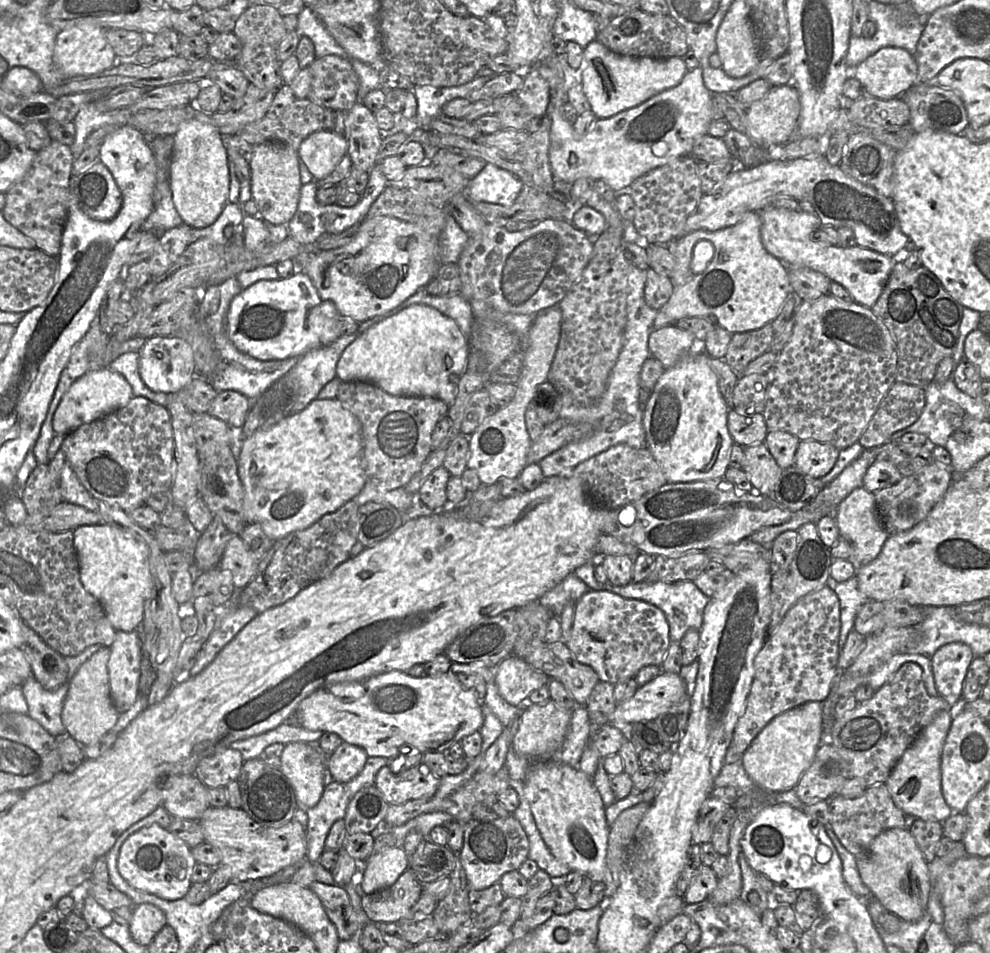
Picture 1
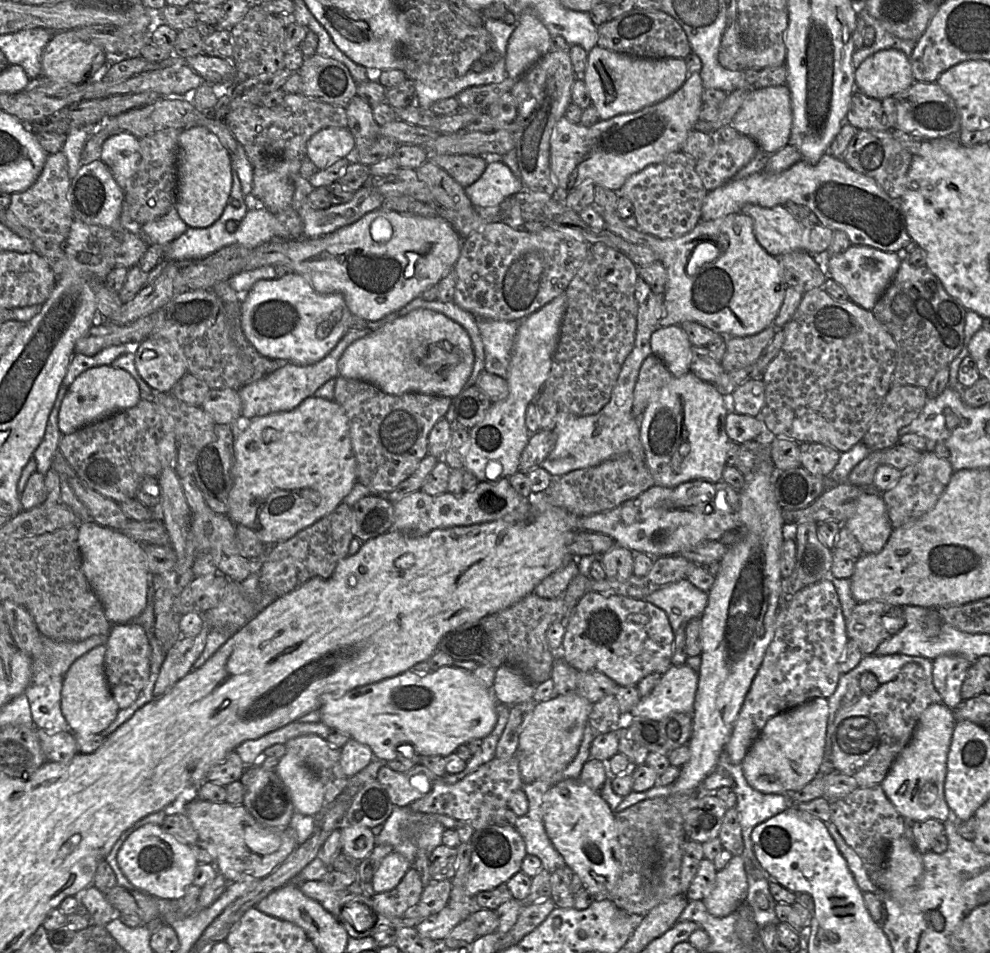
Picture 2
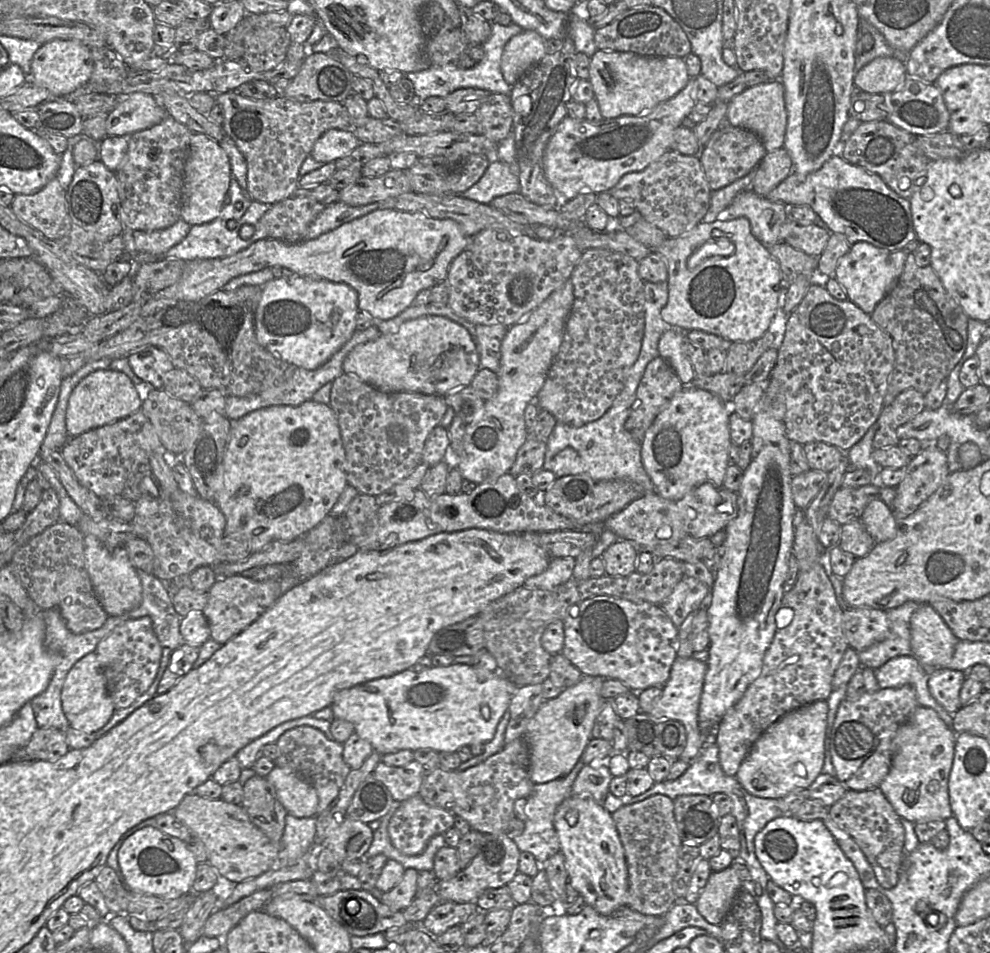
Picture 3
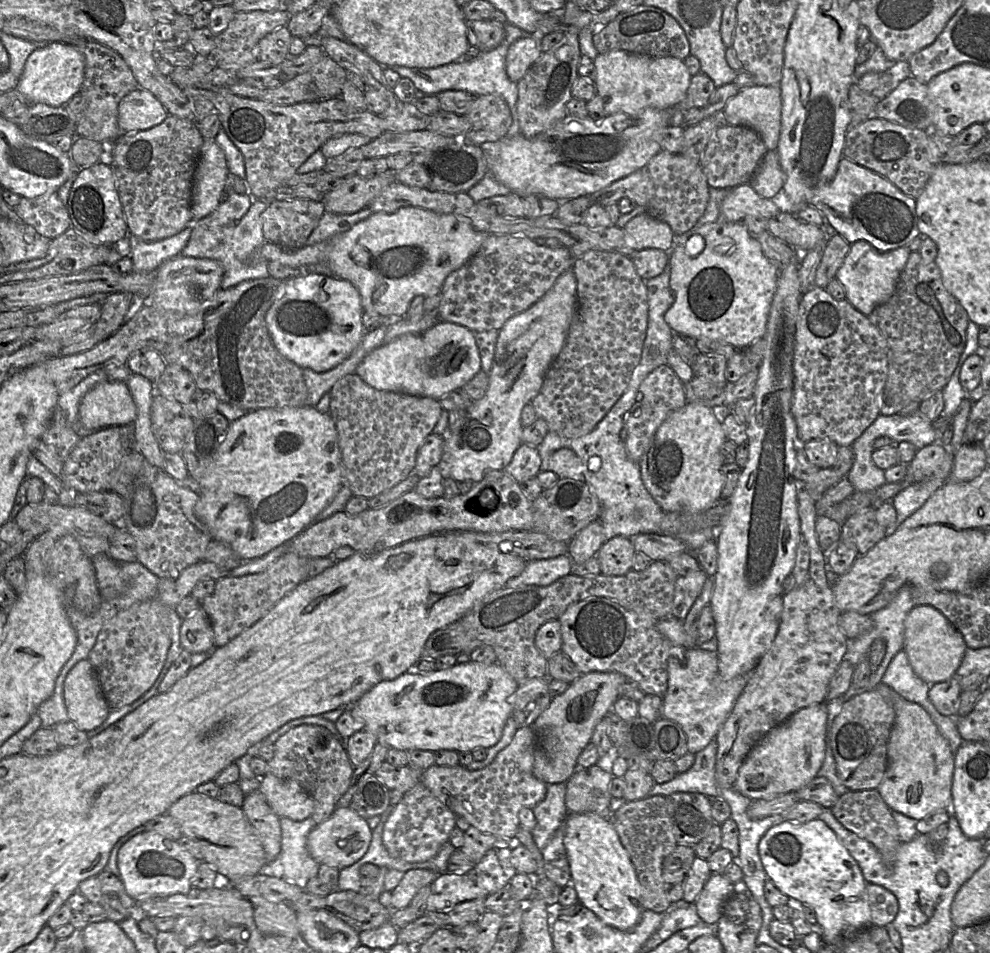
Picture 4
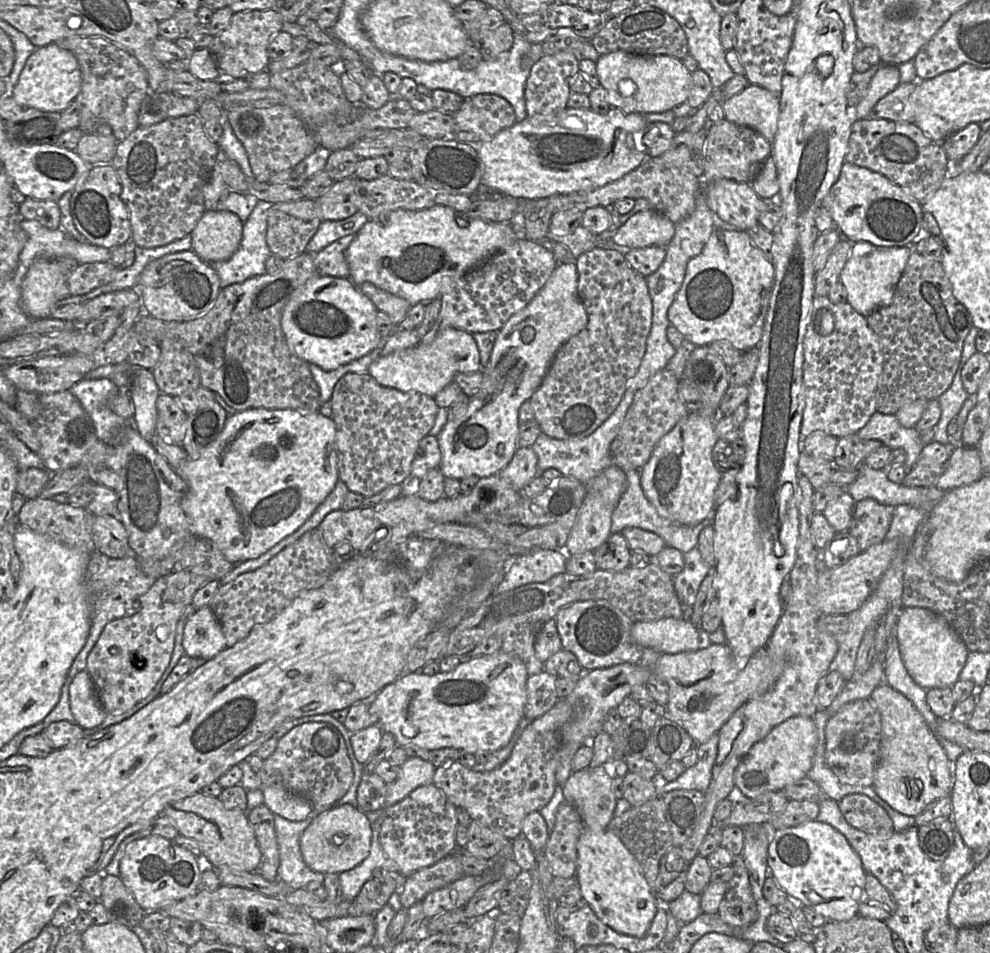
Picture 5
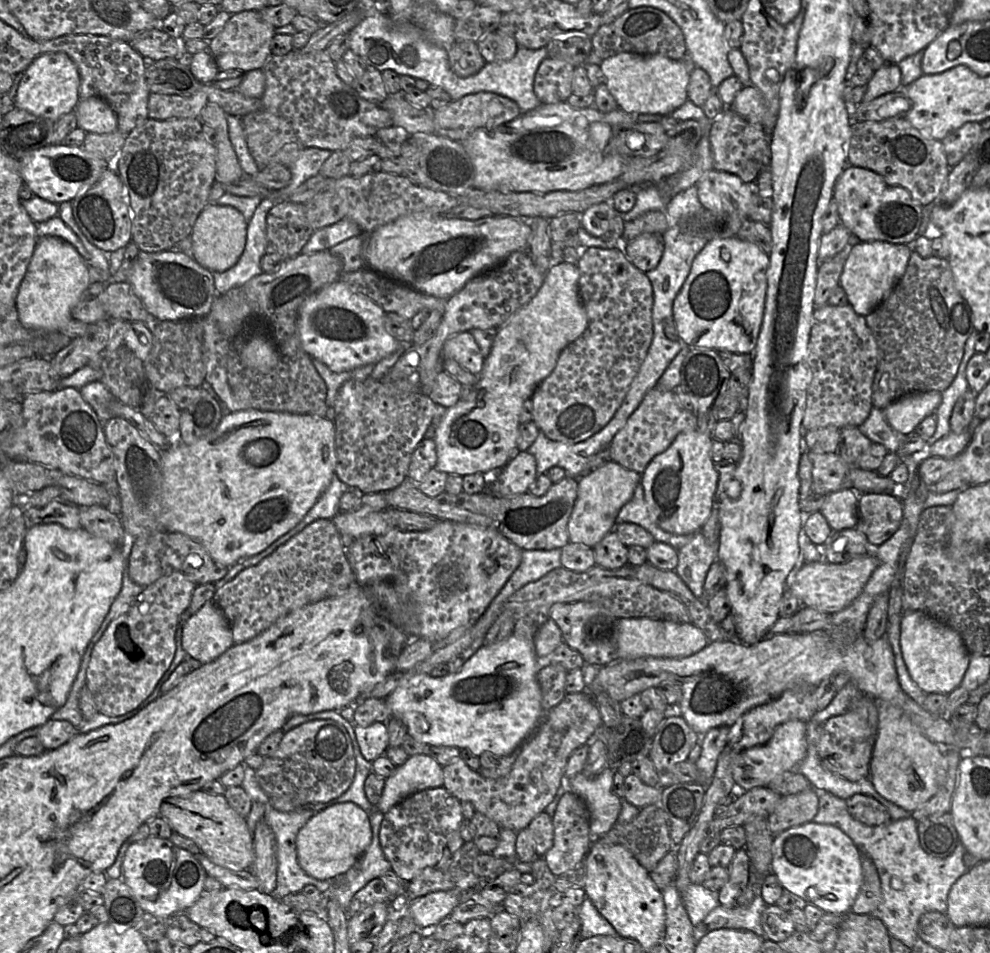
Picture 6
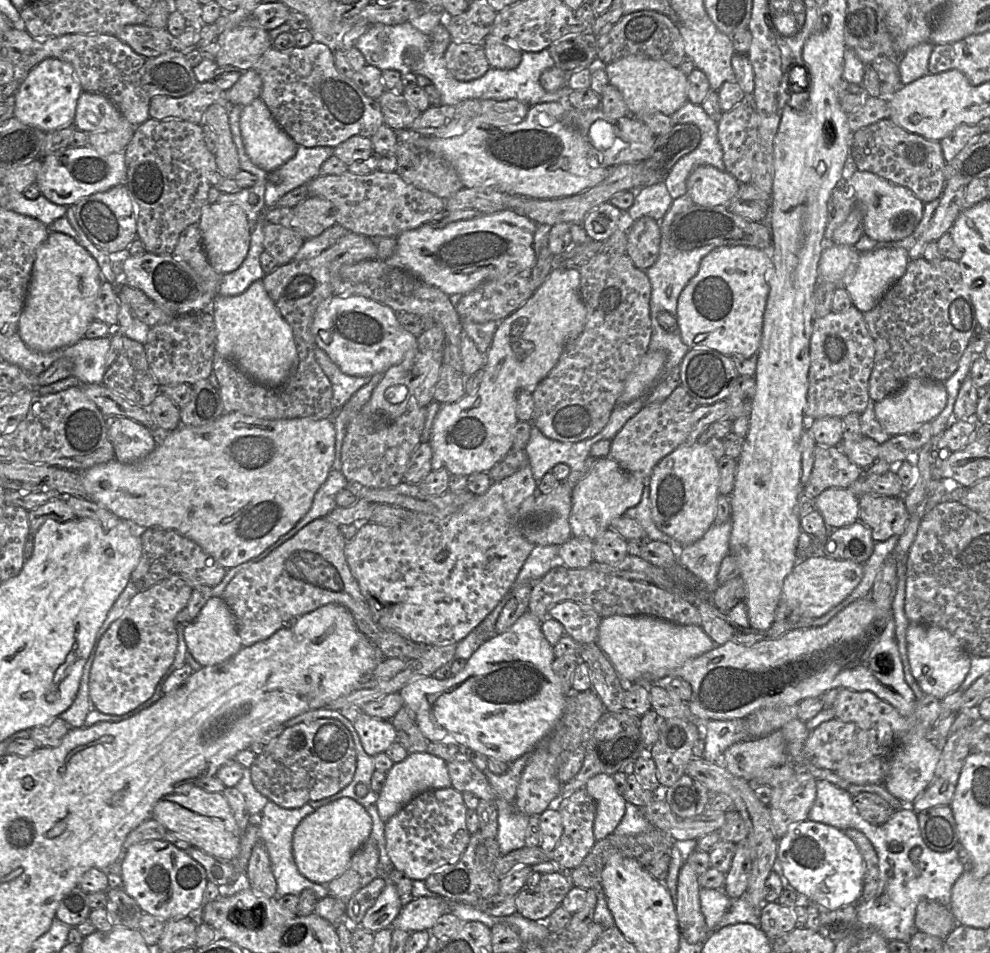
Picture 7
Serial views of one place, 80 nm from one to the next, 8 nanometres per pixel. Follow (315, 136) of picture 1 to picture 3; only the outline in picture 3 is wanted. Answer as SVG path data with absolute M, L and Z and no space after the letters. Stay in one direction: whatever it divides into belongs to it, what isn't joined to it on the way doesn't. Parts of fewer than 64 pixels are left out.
M329 129L315 142L310 156L323 164L335 162L351 153L360 143L349 131Z

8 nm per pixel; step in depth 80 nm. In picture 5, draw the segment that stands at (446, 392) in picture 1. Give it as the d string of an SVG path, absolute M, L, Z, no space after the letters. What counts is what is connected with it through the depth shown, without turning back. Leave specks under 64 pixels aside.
M457 328L445 329L430 344L418 343L413 347L381 356L368 368L368 374L381 386L431 397L453 382L456 374L478 371L482 371L482 367L477 343L470 332Z

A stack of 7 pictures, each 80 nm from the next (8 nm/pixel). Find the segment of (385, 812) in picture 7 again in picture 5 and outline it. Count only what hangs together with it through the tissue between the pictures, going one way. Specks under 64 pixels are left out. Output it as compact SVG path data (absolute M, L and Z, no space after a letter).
M408 758L401 766L400 777L386 786L386 808L399 803L416 788L433 784L435 771L430 761Z

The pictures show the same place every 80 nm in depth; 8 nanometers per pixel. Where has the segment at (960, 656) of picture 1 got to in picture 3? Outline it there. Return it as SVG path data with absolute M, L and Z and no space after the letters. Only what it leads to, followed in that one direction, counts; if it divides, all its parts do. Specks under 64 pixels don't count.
M947 667L938 668L930 673L929 692L932 697L951 715L961 707L960 691L967 672Z

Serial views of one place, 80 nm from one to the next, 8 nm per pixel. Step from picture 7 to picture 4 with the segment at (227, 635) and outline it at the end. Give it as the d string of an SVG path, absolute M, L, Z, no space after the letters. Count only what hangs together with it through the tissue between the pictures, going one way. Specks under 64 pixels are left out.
M202 607L183 619L180 639L183 649L192 654L212 652L216 648L212 624Z

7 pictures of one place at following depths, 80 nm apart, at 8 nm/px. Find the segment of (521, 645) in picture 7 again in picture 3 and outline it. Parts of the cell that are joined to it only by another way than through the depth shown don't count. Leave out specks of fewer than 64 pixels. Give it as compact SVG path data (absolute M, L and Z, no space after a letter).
M452 664L432 667L422 672L404 670L390 677L382 677L354 687L343 689L334 695L331 708L334 719L351 722L355 733L371 743L382 755L401 750L432 749L436 752L456 752L463 746L485 744L495 735L497 725L509 709L512 696L508 691L508 679L499 673L476 669L472 665Z

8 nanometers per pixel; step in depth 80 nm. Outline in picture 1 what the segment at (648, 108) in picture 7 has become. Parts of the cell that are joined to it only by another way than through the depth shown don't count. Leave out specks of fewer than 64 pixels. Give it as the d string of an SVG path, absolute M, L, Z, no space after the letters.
M595 39L584 49L581 83L596 117L610 118L638 106L664 90L675 87L687 71L683 57L652 58L621 55Z

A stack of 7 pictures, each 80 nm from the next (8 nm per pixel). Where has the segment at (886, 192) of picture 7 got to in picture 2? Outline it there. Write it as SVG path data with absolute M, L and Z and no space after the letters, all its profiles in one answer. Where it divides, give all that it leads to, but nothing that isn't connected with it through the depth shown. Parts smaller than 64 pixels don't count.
M829 152L816 164L800 160L780 173L761 171L739 180L727 181L706 194L701 219L715 220L738 213L745 204L773 207L785 205L788 201L806 206L823 226L833 231L844 231L852 245L897 252L912 240L906 229L900 199L891 198L873 178L854 171L842 158Z

